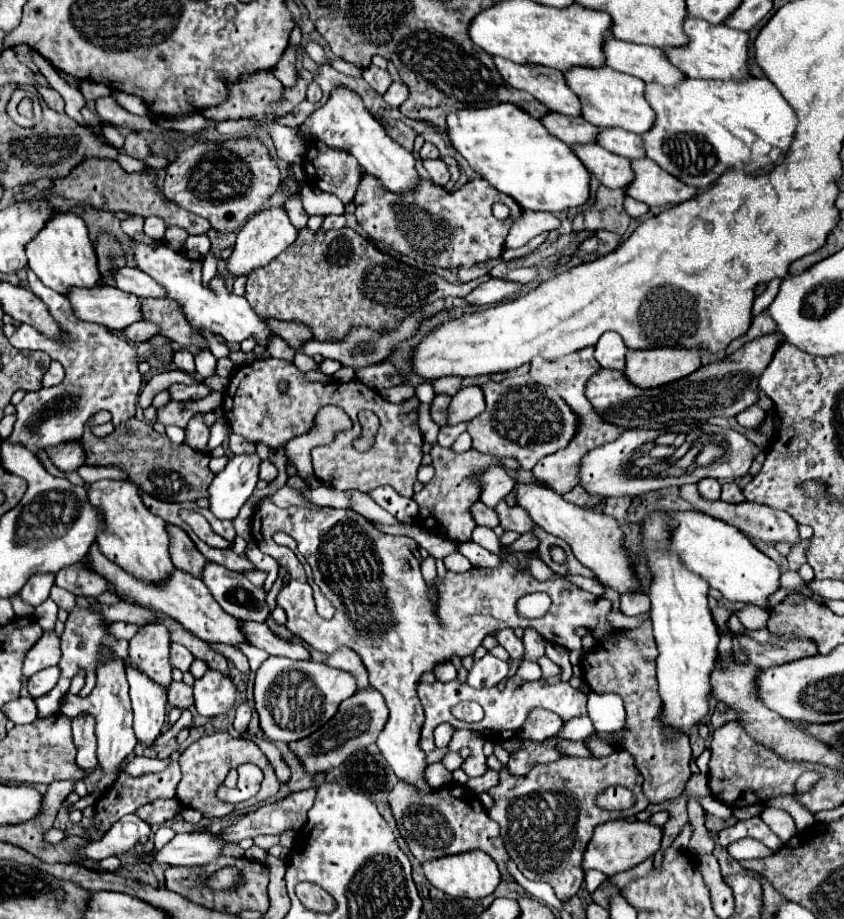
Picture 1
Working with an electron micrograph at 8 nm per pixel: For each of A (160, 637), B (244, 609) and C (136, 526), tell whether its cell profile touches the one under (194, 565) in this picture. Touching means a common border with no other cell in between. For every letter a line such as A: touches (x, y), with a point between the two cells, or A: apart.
A: apart
B: touches (201, 569)
C: touches (169, 545)

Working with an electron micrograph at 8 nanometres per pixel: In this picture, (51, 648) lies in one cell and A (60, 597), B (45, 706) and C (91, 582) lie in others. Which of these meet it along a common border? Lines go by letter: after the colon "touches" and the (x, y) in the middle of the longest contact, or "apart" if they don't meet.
A: apart
B: touches (61, 651)
C: apart

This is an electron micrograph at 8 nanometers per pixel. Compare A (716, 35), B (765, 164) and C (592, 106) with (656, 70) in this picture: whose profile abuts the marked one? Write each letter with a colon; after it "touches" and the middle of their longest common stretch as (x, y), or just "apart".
A: touches (670, 62)
B: touches (665, 85)
C: touches (625, 73)

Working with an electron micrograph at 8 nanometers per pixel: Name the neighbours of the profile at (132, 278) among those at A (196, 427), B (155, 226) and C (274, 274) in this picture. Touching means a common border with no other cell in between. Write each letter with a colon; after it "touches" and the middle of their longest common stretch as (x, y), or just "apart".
A: apart
B: apart
C: apart

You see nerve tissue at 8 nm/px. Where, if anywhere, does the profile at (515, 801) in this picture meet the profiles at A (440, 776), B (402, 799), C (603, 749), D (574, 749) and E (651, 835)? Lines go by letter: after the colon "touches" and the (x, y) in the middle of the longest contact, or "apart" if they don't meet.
A: apart
B: touches (499, 833)
C: touches (605, 755)
D: touches (578, 756)
E: touches (591, 837)

